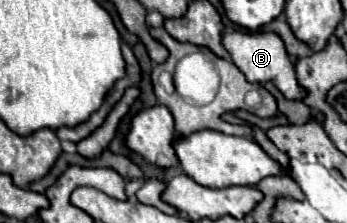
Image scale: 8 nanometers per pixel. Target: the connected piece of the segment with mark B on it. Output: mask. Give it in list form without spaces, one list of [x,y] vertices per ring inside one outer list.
[[[228,32],[222,38],[224,48],[230,52],[232,62],[242,70],[248,82],[270,82],[274,80],[276,88],[288,98],[288,100],[302,100],[304,90],[296,80],[296,72],[292,72],[292,62],[288,58],[288,52],[284,48],[282,38],[274,32]]]

